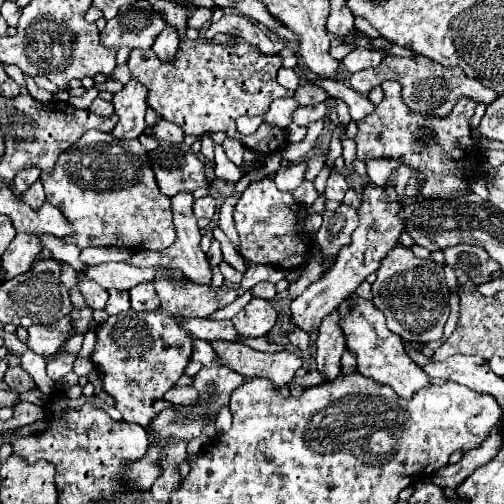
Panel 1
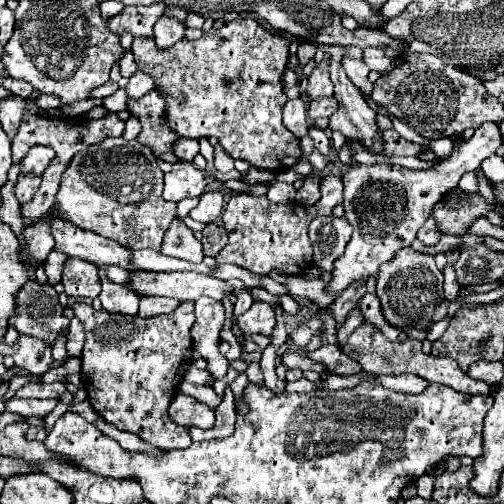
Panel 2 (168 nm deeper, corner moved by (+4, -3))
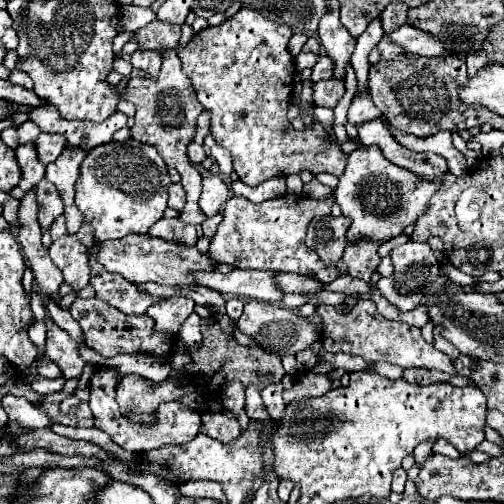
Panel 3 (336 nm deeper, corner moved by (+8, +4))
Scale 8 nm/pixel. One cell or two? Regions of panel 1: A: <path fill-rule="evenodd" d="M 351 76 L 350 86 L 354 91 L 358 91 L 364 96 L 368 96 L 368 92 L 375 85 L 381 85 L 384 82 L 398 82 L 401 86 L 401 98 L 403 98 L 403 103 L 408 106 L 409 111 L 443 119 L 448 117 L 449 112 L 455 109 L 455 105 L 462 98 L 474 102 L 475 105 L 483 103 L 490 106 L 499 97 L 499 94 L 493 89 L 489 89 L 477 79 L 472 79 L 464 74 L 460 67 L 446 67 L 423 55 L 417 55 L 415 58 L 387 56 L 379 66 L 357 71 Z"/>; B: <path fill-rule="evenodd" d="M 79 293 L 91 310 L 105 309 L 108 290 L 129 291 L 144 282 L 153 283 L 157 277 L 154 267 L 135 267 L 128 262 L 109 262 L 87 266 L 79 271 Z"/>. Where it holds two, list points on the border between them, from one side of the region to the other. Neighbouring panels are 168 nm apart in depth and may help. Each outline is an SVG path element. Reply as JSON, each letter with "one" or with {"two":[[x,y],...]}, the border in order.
{"A":"one","B":{"two":[[80,274],[82,273],[86,277],[95,280],[107,290]]}}

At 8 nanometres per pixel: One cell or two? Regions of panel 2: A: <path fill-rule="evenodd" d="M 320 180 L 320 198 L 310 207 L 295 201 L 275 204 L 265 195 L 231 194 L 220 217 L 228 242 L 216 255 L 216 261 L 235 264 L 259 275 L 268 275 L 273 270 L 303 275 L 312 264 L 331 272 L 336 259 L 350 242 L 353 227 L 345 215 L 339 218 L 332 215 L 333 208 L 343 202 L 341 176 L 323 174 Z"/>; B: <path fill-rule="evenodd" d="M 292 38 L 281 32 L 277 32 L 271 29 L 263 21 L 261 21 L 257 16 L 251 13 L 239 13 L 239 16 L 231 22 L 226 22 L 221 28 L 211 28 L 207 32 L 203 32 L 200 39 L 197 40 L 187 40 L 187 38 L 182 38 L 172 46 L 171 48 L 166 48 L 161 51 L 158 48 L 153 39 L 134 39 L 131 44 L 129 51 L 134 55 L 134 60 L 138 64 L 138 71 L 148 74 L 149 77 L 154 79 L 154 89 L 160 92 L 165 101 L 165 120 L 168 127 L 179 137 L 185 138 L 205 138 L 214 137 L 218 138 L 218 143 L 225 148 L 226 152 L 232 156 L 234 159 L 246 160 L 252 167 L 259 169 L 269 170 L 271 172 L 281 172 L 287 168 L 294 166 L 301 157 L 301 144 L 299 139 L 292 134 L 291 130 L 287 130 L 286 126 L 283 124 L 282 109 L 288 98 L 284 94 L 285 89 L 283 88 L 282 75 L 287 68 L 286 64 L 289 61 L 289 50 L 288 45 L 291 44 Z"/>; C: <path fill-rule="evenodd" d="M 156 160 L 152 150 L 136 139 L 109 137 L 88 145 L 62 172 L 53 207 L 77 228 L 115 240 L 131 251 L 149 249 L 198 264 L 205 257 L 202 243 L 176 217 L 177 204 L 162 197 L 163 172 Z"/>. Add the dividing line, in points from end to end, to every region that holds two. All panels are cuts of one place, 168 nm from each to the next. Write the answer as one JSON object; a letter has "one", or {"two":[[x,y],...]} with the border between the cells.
{"A":{"two":[[331,215],[318,215],[308,226],[308,236],[312,244],[313,263]]},"B":"one","C":{"two":[[176,217],[165,231],[161,241],[161,251]]}}

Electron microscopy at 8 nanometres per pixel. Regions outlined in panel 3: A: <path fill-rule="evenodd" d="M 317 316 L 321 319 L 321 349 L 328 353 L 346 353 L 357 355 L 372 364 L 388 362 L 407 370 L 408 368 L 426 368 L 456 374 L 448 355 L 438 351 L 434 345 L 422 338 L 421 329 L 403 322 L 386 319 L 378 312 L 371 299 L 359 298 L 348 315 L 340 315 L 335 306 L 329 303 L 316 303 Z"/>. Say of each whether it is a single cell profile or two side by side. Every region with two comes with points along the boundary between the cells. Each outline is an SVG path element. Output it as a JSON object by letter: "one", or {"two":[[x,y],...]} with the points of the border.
{"A":"one"}

